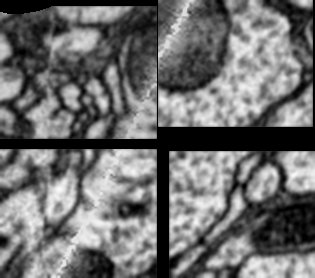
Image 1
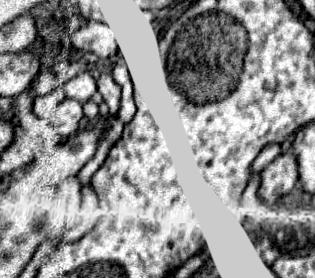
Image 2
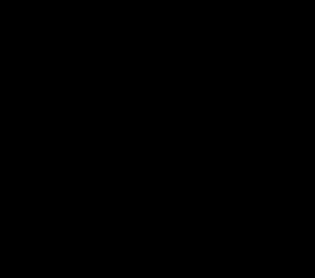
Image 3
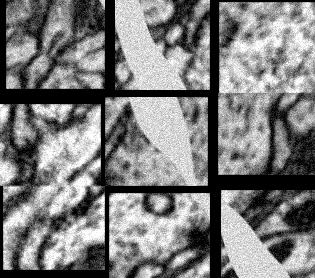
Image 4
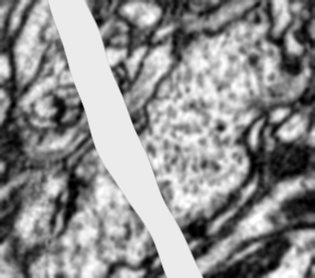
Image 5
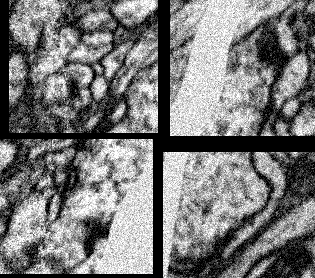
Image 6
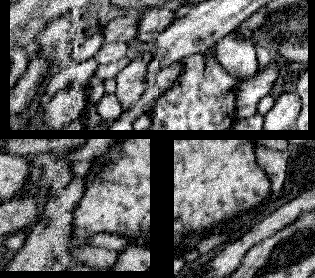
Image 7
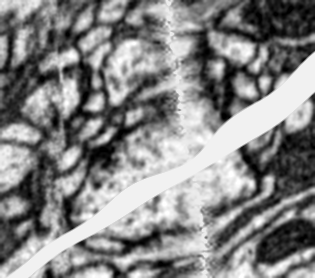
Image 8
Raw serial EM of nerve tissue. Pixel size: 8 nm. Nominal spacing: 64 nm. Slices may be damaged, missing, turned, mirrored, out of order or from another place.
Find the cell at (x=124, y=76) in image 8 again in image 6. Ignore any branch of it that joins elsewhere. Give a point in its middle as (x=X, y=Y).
(x=115, y=61)

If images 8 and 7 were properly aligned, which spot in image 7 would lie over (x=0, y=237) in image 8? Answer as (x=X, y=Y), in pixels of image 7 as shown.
(x=0, y=246)

